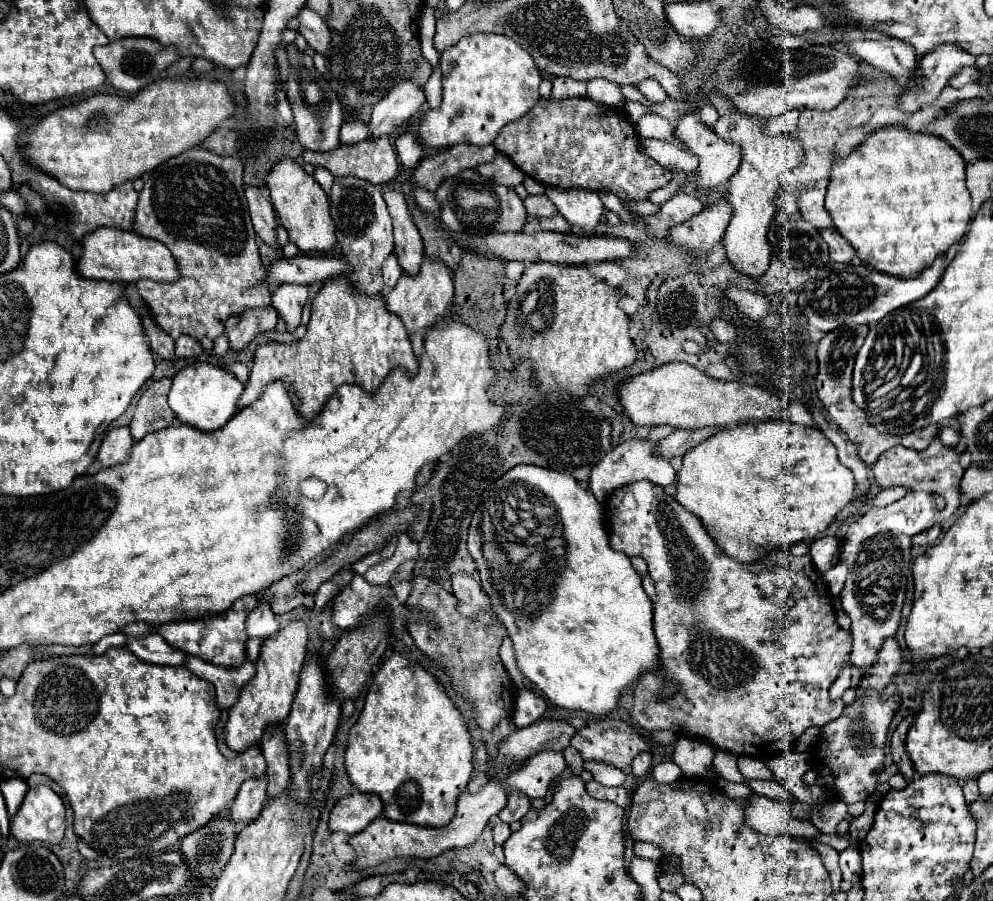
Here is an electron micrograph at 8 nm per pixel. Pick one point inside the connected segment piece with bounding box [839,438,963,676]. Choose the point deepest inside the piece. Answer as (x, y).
(877, 546)

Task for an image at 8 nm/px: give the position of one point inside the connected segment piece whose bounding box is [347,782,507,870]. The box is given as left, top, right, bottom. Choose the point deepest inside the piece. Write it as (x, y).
(382, 840)

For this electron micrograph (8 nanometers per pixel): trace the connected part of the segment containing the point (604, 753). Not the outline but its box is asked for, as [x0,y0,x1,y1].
[571,720,653,774]

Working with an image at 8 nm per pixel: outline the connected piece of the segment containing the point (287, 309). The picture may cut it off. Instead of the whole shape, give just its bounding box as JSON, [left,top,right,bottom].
[271,284,309,332]

